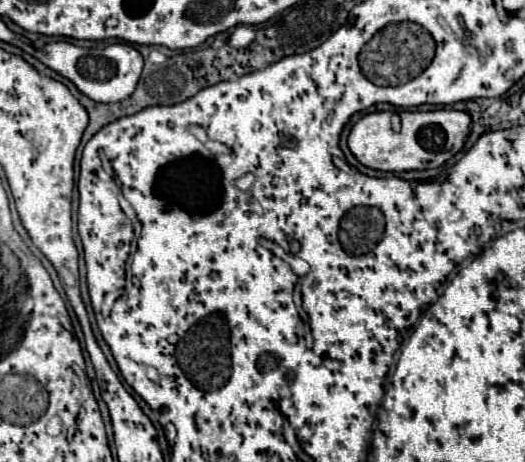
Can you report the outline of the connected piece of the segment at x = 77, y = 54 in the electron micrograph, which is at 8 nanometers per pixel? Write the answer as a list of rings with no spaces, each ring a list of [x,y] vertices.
[[[57,41],[57,43],[49,43],[41,49],[35,49],[33,57],[37,57],[43,65],[57,71],[59,75],[73,81],[75,87],[83,95],[93,99],[95,103],[115,103],[115,101],[129,97],[133,93],[133,89],[141,77],[141,69],[143,69],[141,53],[133,45],[127,45],[127,43],[115,43],[115,45],[109,45],[103,49],[85,49],[85,47],[77,47],[73,43]]]

